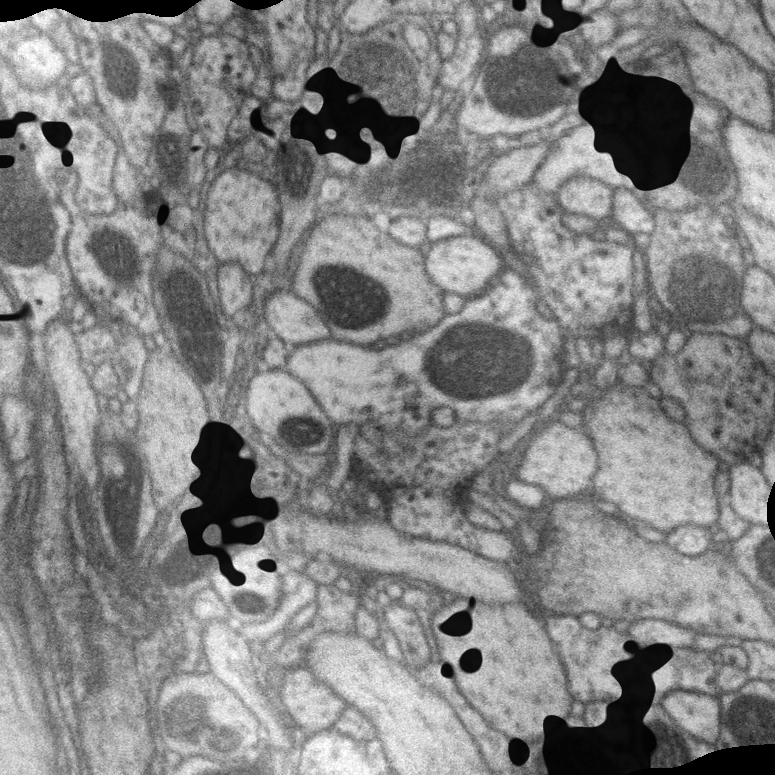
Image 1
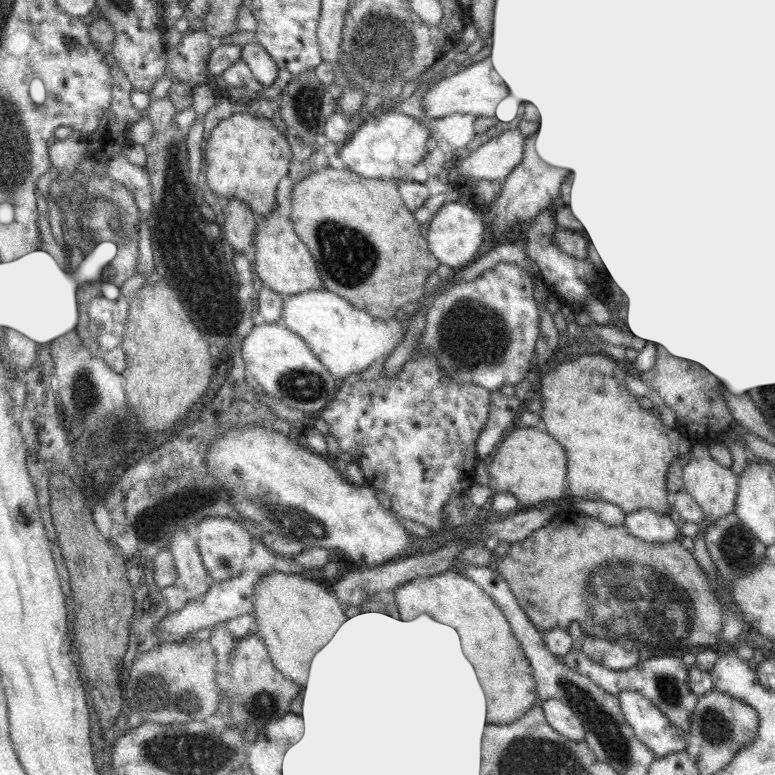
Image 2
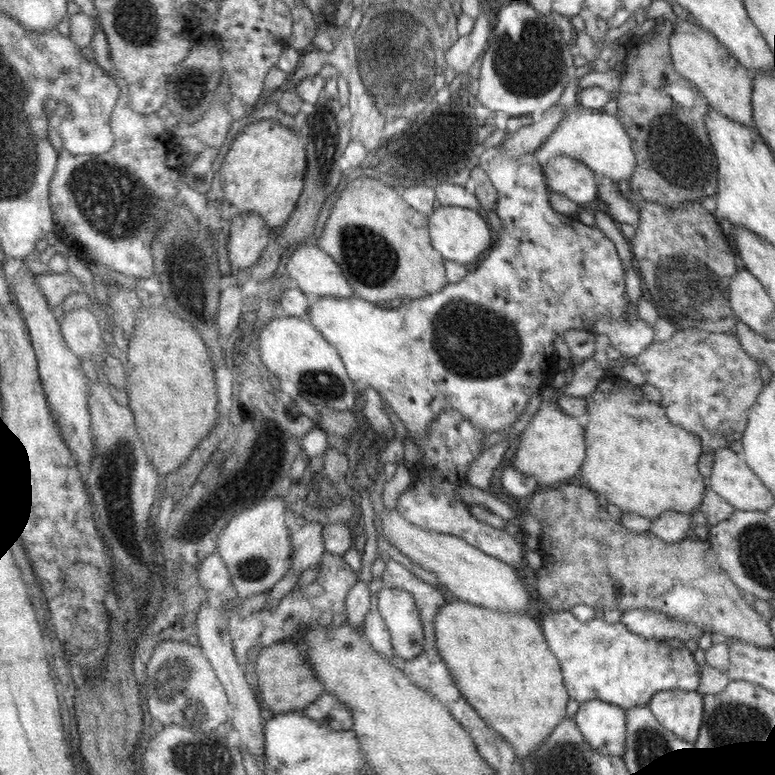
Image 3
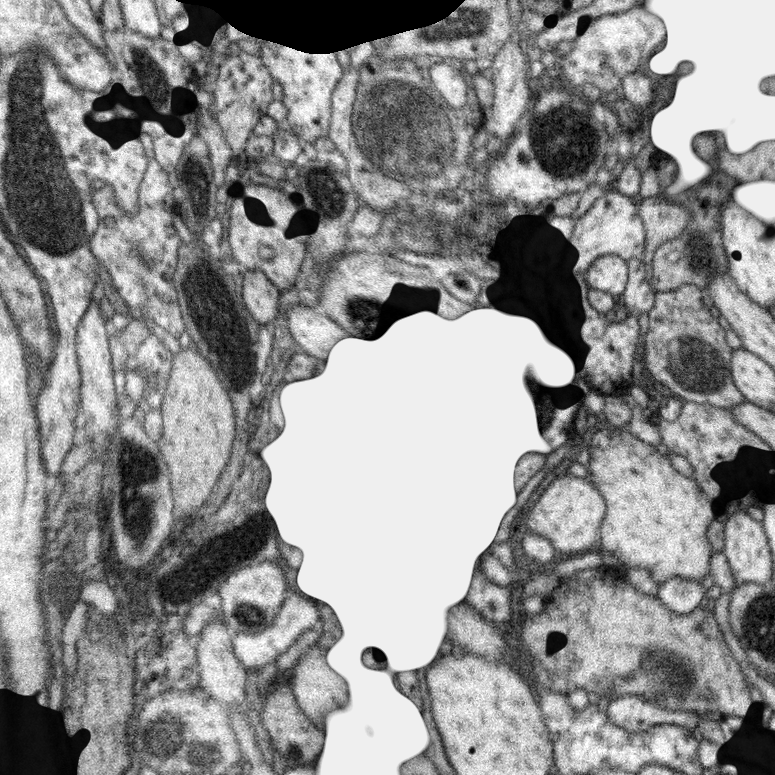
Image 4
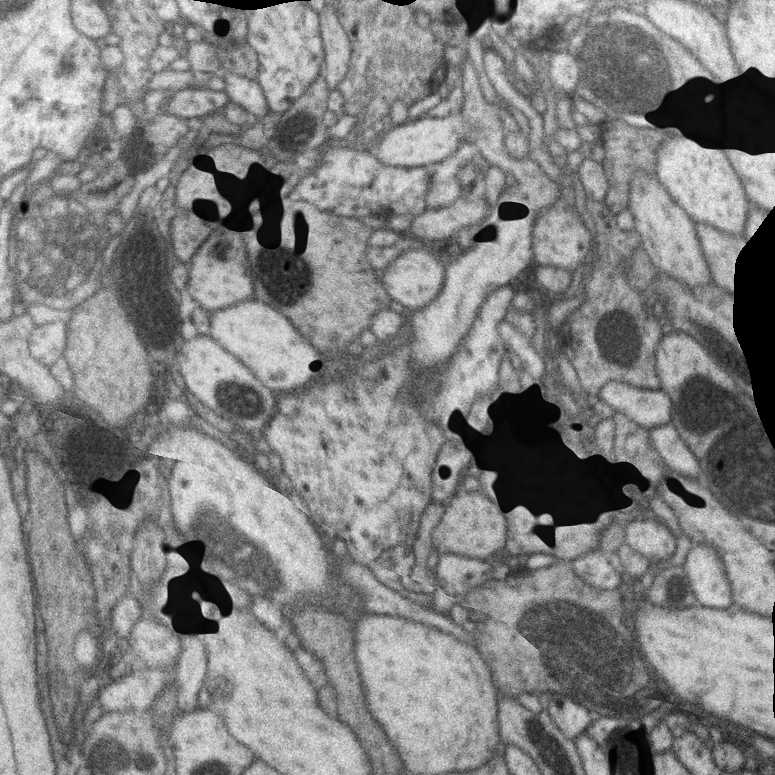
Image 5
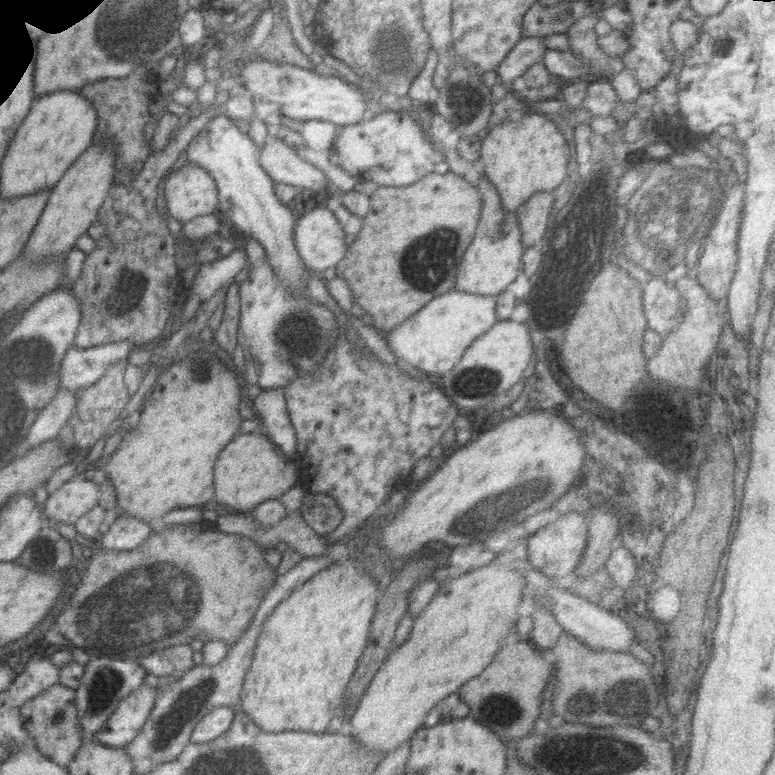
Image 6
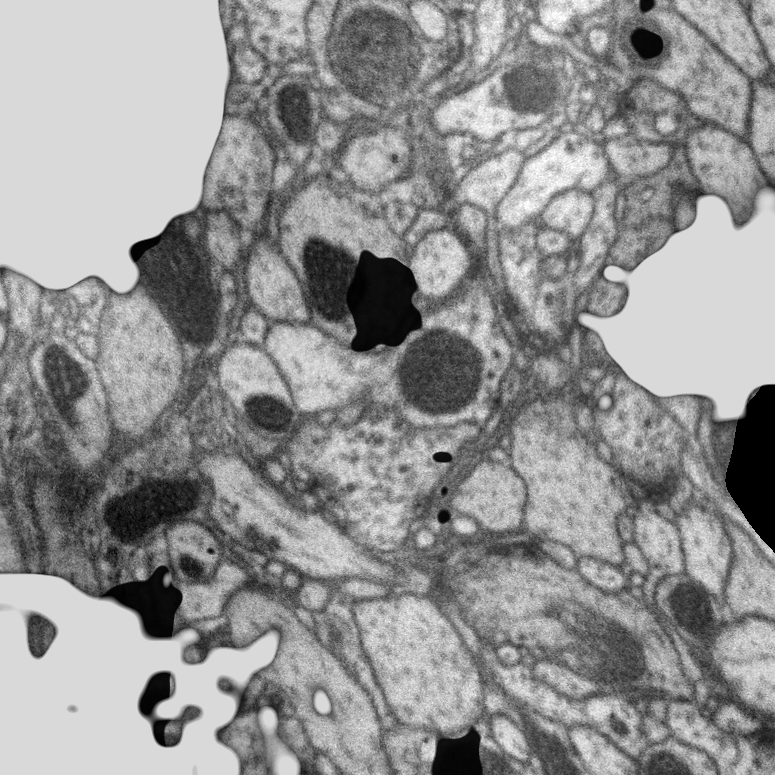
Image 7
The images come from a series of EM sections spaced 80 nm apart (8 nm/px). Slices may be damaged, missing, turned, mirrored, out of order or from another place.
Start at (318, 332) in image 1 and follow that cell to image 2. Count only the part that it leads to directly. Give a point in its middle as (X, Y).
(284, 262)

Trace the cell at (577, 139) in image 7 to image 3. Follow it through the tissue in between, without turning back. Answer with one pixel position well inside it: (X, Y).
(602, 143)

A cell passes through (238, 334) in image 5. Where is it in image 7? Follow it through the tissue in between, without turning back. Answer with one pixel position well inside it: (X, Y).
(449, 367)

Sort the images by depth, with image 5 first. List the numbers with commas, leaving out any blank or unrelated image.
5, 6, 2, 7, 4, 1, 3

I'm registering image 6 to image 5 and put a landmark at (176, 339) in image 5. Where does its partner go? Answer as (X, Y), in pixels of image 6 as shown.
(538, 317)

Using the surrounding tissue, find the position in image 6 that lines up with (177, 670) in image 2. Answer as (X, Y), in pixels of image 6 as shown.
(591, 672)

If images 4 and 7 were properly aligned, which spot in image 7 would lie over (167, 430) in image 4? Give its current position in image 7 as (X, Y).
(107, 358)

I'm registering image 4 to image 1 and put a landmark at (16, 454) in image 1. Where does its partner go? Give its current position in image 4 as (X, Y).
(44, 474)

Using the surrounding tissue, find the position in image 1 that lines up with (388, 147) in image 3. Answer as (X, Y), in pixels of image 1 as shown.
(369, 186)

